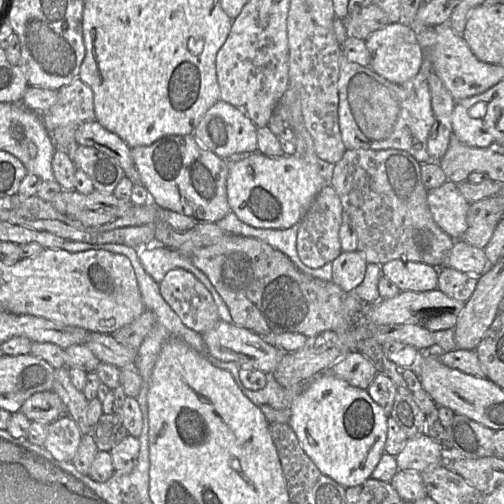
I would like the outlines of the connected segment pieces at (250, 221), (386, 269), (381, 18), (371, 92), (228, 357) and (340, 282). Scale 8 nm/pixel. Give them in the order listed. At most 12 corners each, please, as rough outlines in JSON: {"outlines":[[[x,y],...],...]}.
{"outlines":[[[305,123],[303,158],[259,151],[229,163],[231,212],[290,228],[330,171]],[[395,259],[381,270],[400,291],[438,287],[439,269]],[[375,3],[344,21],[349,37],[366,40],[390,23]],[[342,53],[346,150],[399,149],[433,161],[425,57],[397,84]],[[221,319],[202,338],[214,358],[272,374],[286,353]],[[342,251],[332,261],[332,282],[351,292],[364,280],[359,251]]]}

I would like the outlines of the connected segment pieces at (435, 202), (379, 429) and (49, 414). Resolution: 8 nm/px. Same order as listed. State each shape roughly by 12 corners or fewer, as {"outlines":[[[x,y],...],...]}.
{"outlines":[[[458,184],[428,191],[437,225],[454,240],[468,227],[470,204]],[[331,372],[292,402],[288,424],[320,472],[371,478],[388,417]],[[54,391],[33,394],[20,411],[30,421],[52,423],[65,414]]]}

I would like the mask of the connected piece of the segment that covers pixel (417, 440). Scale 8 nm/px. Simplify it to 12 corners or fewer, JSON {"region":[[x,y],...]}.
{"region":[[426,434],[408,438],[395,456],[399,470],[424,472],[442,461]]}

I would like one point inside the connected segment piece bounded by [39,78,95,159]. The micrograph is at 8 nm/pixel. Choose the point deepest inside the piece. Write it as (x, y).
(74, 106)

